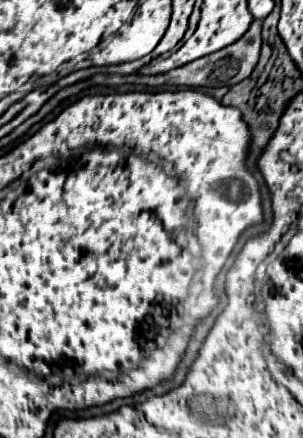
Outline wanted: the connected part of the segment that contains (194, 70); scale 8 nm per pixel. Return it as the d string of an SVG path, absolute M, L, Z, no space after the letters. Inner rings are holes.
M253 20L249 30L237 42L233 42L231 46L221 48L215 54L207 54L205 58L193 60L193 62L189 62L185 66L179 66L175 70L163 72L163 74L155 74L155 76L141 76L141 74L137 74L139 84L143 84L143 86L163 86L163 84L169 84L169 86L193 86L193 88L197 88L197 86L199 88L203 88L203 86L207 86L207 88L209 86L211 88L215 88L215 86L235 86L237 82L245 80L253 72L253 68L255 68L255 64L259 60L261 24L263 24L261 20ZM223 58L229 58L229 60L223 60Z

